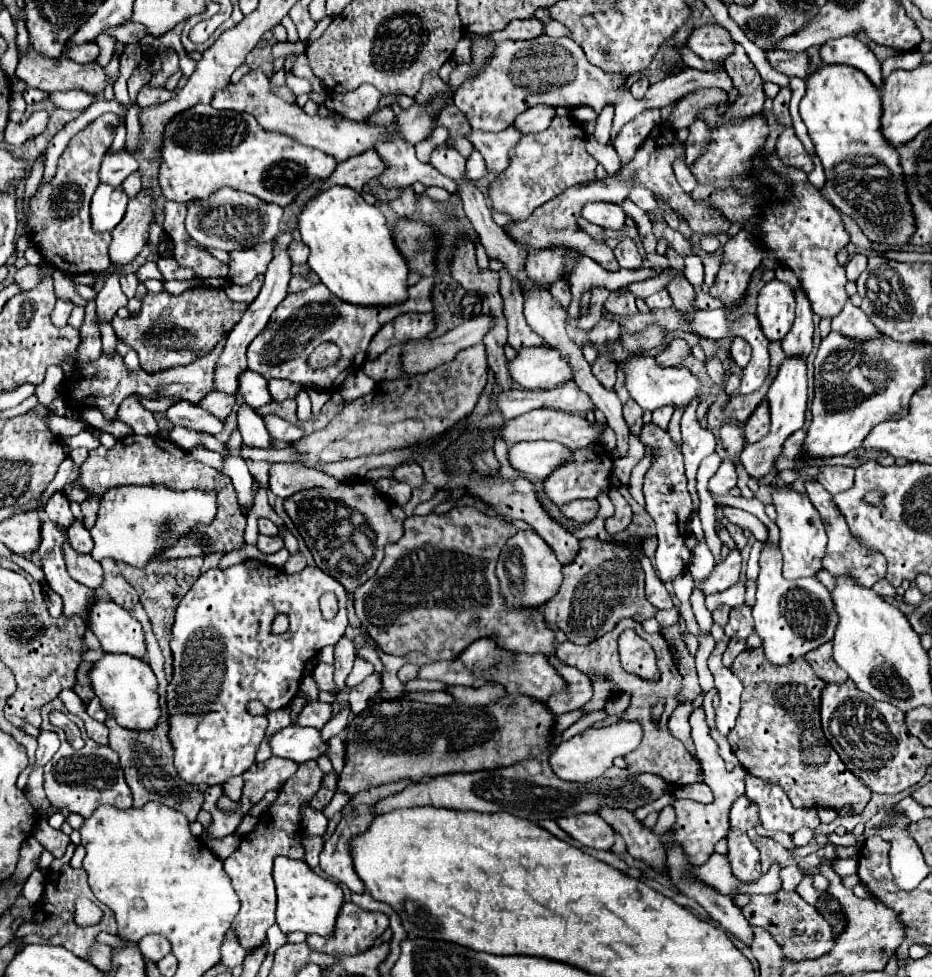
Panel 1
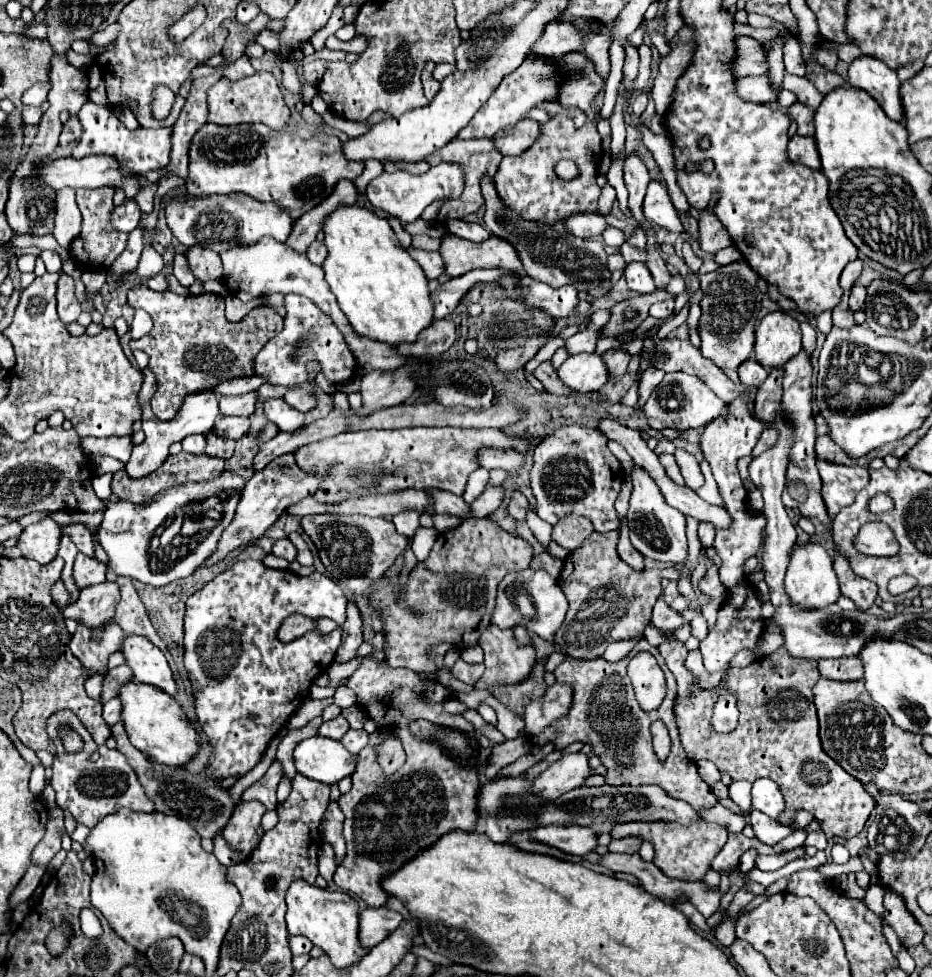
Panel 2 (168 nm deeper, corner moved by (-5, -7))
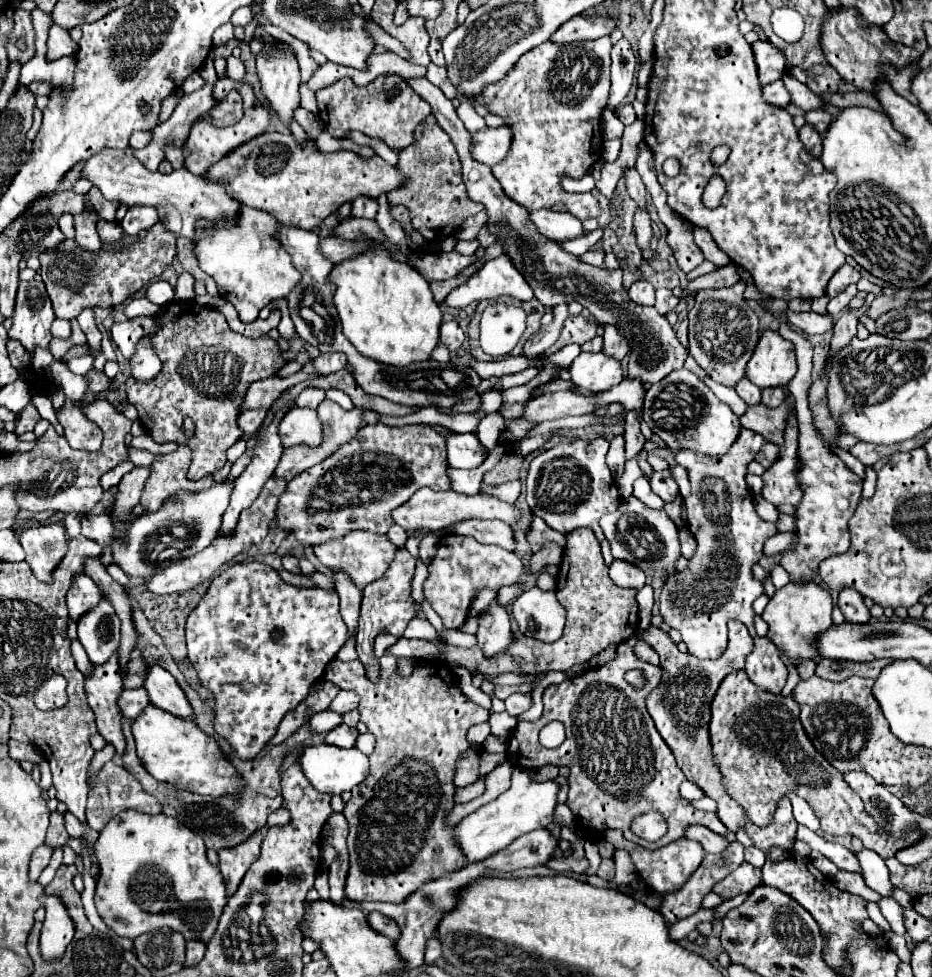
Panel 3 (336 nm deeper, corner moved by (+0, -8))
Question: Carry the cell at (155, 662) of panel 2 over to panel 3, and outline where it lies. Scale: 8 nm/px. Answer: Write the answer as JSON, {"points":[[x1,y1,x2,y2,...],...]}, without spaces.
{"points":[[151,665,149,673,147,673,147,681,145,681,145,689,149,691,151,703,175,717,193,719,193,709,183,693,183,689,179,687,179,683,175,681,175,677,165,671,159,665]]}

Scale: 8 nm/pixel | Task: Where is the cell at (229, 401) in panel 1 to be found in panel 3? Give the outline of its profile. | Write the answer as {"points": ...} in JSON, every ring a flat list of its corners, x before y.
{"points":[[303,371,295,373,295,375,289,375,289,377,269,377,269,379,261,379,261,381,255,381,251,383,247,395,245,395,245,401,243,401,243,409,257,409,257,407,271,407,279,397,281,393,285,393,289,387,305,381,307,375]]}

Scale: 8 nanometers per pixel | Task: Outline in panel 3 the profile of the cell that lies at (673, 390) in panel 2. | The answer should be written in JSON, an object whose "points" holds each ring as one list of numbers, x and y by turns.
{"points":[[687,369,671,371,669,377,647,389,643,421,669,449,689,449,709,457,725,455,725,451,735,443,737,433,741,433,739,417,731,407,721,403,713,391]]}

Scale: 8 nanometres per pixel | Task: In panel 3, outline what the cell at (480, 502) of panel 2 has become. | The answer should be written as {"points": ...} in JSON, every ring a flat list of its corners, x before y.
{"points":[[509,481,505,485,499,485,499,487,481,487,481,493,491,493,493,497,499,497,501,501,507,501,507,503,515,503,517,497,521,495,521,483,519,481]]}

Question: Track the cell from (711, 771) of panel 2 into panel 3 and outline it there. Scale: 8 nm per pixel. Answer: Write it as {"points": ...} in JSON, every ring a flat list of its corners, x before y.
{"points":[[683,781,681,787,679,787,679,793,681,793,681,797,687,799,687,801,693,801,693,799,701,799,701,797,703,797,703,793,701,793,701,791,697,789,697,785,691,783,691,781]]}

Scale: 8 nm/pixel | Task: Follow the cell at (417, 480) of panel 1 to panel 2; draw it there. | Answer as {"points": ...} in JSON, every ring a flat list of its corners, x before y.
{"points":[[426,488,430,494,434,494,434,512,438,514,456,514,456,516,468,516,468,504,462,500,462,496,454,496,444,490]]}

